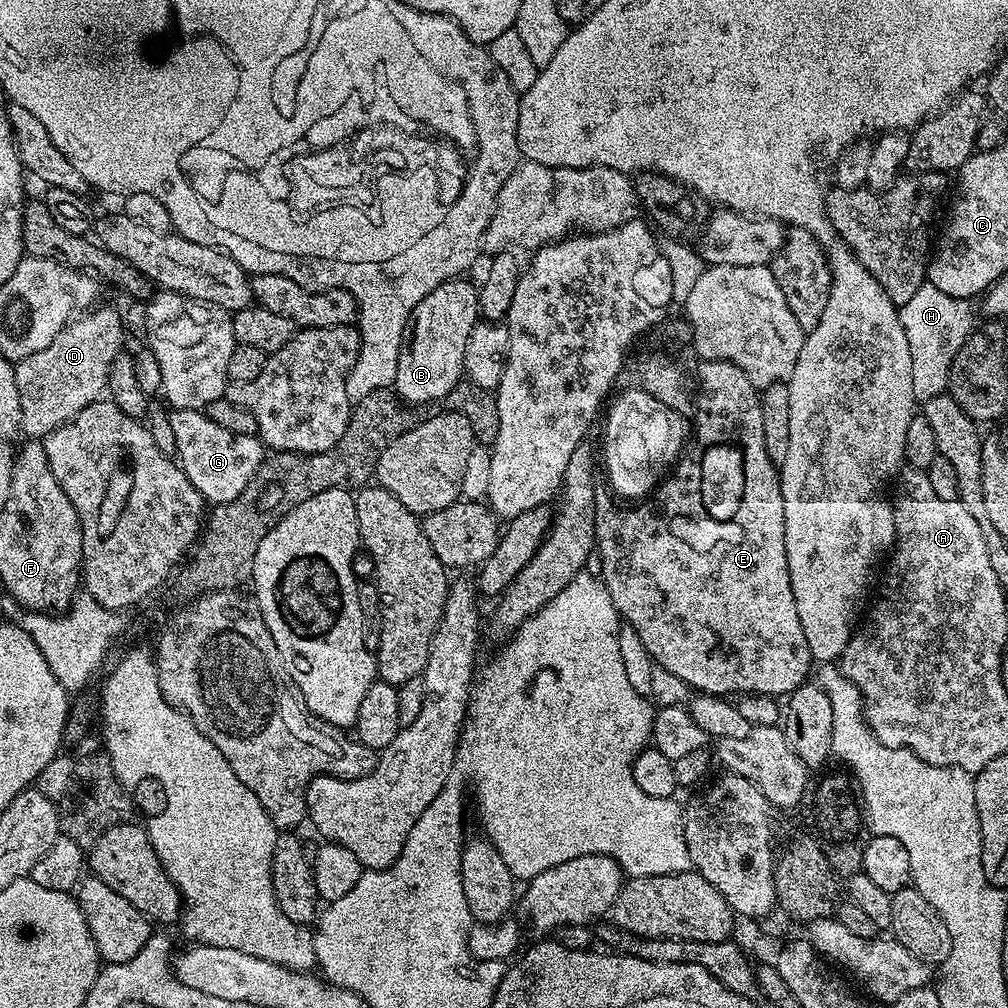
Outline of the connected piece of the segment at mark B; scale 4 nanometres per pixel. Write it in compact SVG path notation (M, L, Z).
M468 278L455 280L443 280L439 286L418 306L414 306L410 321L410 335L400 350L398 358L398 370L396 371L396 383L394 391L405 405L432 404L443 401L450 390L460 383L464 376L464 355L466 354L466 338L470 338L470 330L481 319L480 303L478 302L478 288L475 283L471 284Z

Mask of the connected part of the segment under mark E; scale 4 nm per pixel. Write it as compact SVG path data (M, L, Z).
M700 360L696 368L696 392L694 388L694 417L696 416L696 437L691 437L690 443L683 449L682 455L675 461L674 467L670 474L665 475L659 481L658 487L643 502L637 503L637 508L628 508L623 512L620 508L615 508L610 501L601 499L596 509L596 546L595 551L600 552L600 569L599 575L604 581L604 588L610 594L610 598L614 602L617 612L620 613L621 621L627 627L633 628L638 634L638 638L642 638L642 646L646 646L646 650L652 655L653 661L661 669L665 668L672 676L677 676L684 684L690 684L696 688L699 693L710 696L731 697L731 692L735 694L747 694L750 692L761 692L767 696L783 697L785 694L799 688L801 684L809 679L810 673L814 668L814 661L810 654L810 646L806 646L806 634L802 634L802 618L798 618L798 606L794 606L794 590L790 586L790 566L786 558L786 522L784 521L784 507L782 506L782 490L780 489L780 473L777 465L770 462L770 458L766 454L766 441L762 439L762 406L760 405L760 392L750 382L750 378L746 378L746 374L742 370L738 370L738 366L734 366L725 360Z

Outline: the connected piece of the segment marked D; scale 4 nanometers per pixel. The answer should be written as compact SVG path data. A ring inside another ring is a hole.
M93 307L83 314L69 320L68 324L46 346L46 350L38 350L38 354L30 354L25 360L15 365L18 382L18 402L20 403L19 431L28 438L43 438L56 428L61 428L69 420L73 420L86 406L105 395L110 374L110 362L125 347L124 324L120 316L112 308Z

